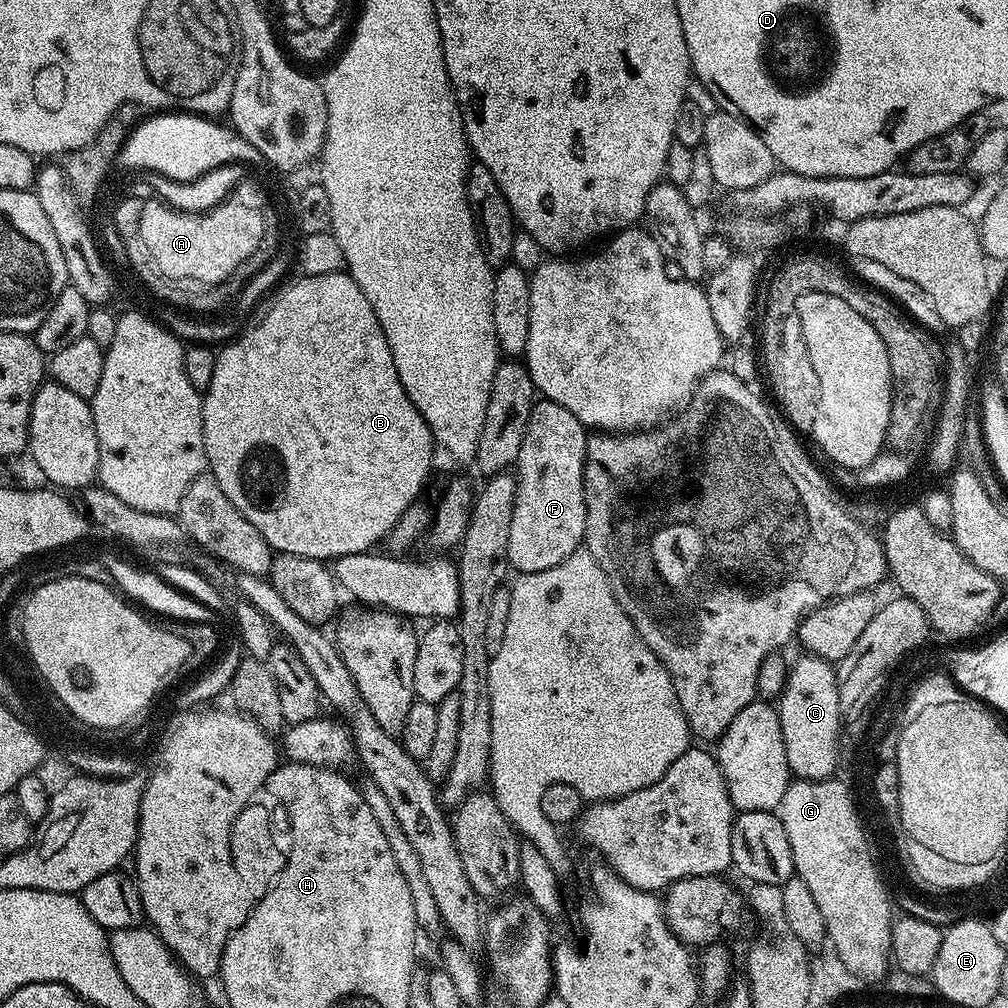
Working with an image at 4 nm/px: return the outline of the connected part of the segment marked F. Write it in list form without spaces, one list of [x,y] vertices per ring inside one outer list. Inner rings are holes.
[[[545,399],[533,403],[532,413],[526,422],[526,434],[522,438],[522,450],[518,450],[514,465],[516,501],[514,514],[510,518],[508,563],[517,573],[550,570],[550,566],[558,566],[558,562],[570,558],[570,554],[574,554],[583,545],[586,530],[584,459],[588,437],[583,422],[574,418],[566,406],[558,406]]]

